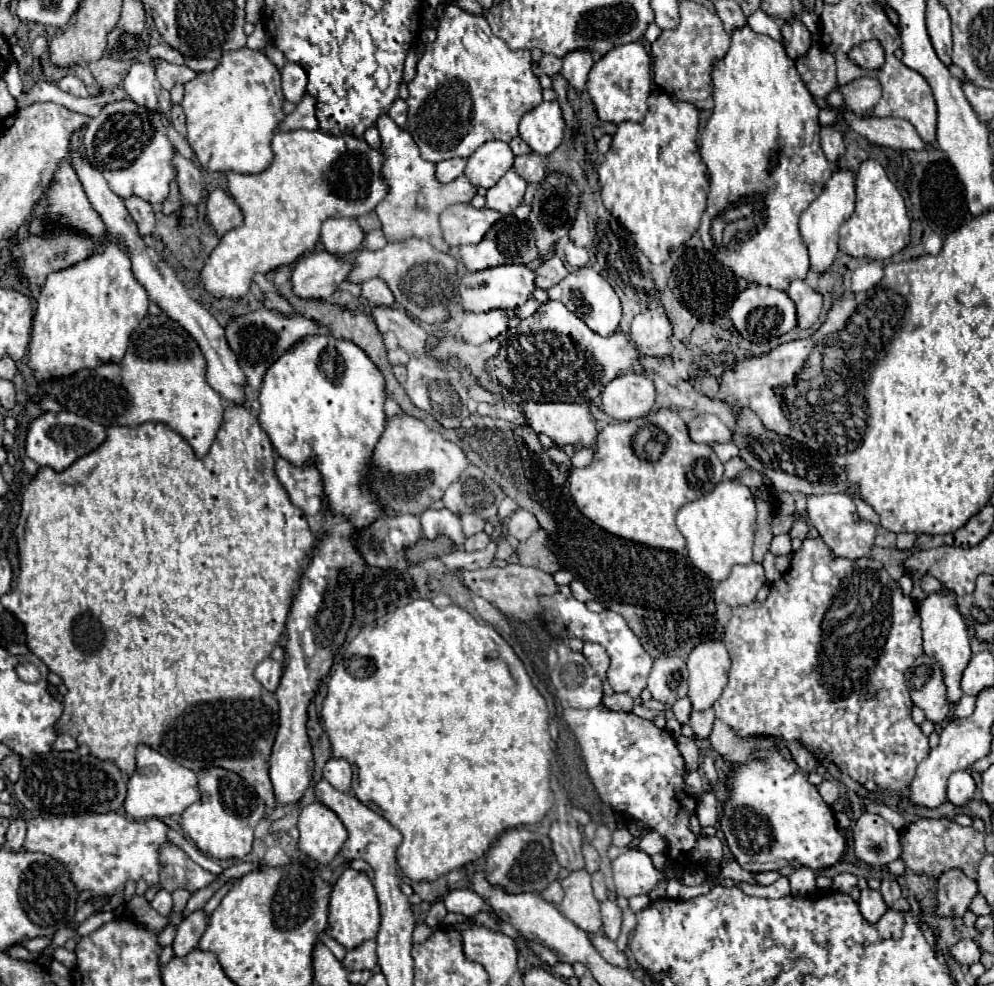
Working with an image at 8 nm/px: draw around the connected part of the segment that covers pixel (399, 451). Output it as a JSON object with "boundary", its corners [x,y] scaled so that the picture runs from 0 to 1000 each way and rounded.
{"boundary":[[[414,422],[390,424],[374,462],[374,495],[394,521],[425,521],[437,507],[447,503],[447,497],[463,485],[469,473],[471,465],[465,454],[433,436],[425,426]]]}

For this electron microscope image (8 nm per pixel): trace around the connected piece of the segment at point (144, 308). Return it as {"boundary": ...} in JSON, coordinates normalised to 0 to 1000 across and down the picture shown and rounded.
{"boundary":[[[109,245],[87,264],[50,278],[38,300],[30,343],[30,373],[34,375],[36,385],[42,387],[46,383],[68,381],[82,373],[97,373],[105,367],[121,367],[127,359],[133,335],[149,318],[149,306],[145,290],[133,278],[131,260],[119,245]]]}

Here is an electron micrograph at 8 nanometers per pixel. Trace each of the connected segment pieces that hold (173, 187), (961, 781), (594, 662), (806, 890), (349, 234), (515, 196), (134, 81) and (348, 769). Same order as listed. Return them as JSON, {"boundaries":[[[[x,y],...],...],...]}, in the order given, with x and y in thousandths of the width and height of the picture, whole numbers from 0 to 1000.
{"boundaries":[[[[173,185],[173,187],[171,187],[171,197],[169,197],[167,205],[165,205],[165,217],[175,217],[175,215],[179,215],[183,209],[185,209],[185,203],[183,203],[183,199],[181,199],[179,187]]],[[[974,781],[960,783],[954,791],[954,811],[962,817],[968,817],[980,809],[982,793]]],[[[590,651],[588,653],[588,659],[586,659],[586,663],[590,665],[590,669],[594,671],[594,675],[602,682],[602,686],[610,686],[610,680],[612,680],[612,675],[614,675],[614,667],[612,667],[612,663],[610,663],[610,659],[606,657],[606,655],[602,655],[600,651]]],[[[805,878],[801,880],[795,888],[795,899],[797,899],[797,907],[799,909],[815,909],[821,905],[821,884],[815,882],[813,878]]],[[[330,221],[324,227],[322,243],[332,258],[348,260],[362,252],[366,235],[356,221]]],[[[511,172],[499,189],[489,195],[489,209],[505,217],[513,217],[519,209],[525,207],[529,193],[529,183],[523,181],[517,172]]],[[[157,61],[151,63],[137,63],[133,65],[129,77],[123,83],[123,89],[129,93],[129,97],[137,103],[143,105],[151,112],[157,112]]],[[[332,769],[326,777],[326,791],[330,791],[338,801],[350,803],[354,793],[354,777],[346,769]]]]}

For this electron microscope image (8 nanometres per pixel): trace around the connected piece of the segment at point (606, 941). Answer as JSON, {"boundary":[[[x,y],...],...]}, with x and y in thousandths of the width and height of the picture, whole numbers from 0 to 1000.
{"boundary":[[[596,947],[596,955],[598,955],[600,963],[604,966],[604,970],[606,970],[610,976],[614,976],[616,980],[622,980],[622,982],[636,984],[636,982],[634,982],[634,976],[632,976],[632,970],[622,963],[620,955],[616,955],[614,951],[604,949],[604,947]]]}

